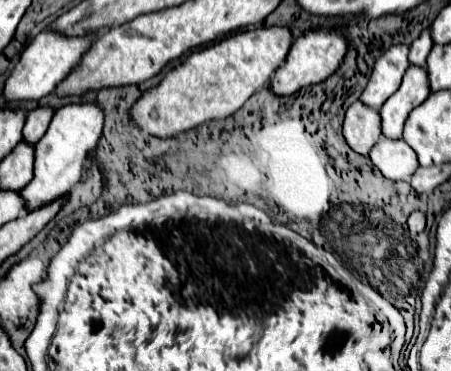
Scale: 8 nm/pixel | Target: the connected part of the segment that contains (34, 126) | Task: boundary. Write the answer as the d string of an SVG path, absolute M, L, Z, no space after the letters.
M43 107L43 109L33 109L27 119L25 119L25 125L23 125L23 141L27 145L35 145L43 133L47 131L47 125L53 117L53 111L49 107Z

